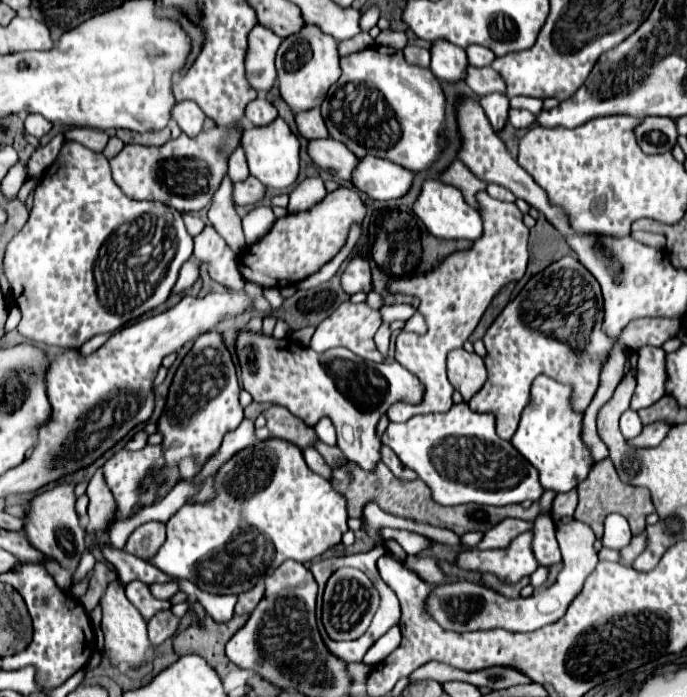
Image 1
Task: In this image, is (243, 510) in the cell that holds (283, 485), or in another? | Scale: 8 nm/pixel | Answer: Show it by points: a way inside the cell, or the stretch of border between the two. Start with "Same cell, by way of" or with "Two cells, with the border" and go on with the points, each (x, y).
Same cell, by way of (264, 503)

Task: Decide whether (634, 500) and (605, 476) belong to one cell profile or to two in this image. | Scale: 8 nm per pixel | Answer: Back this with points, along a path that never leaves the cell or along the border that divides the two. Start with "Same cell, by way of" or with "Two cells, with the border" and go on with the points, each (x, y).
Same cell, by way of (614, 496)

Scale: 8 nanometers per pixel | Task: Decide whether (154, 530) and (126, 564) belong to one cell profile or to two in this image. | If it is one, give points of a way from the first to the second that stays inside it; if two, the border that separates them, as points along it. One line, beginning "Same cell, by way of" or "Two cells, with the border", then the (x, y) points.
Two cells, with the border (122, 550), (125, 553), (130, 553), (131, 555), (144, 559), (145, 561), (151, 562)

